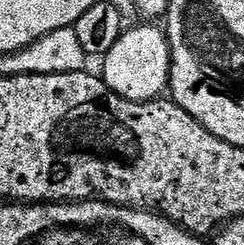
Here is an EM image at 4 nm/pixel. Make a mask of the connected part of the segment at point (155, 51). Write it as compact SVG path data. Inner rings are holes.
M156 25L129 26L120 40L102 57L104 84L111 89L112 94L121 95L130 101L146 103L150 99L161 98L165 94L170 73L170 49L168 36Z

